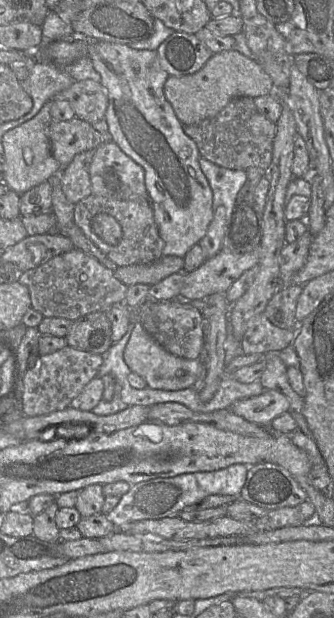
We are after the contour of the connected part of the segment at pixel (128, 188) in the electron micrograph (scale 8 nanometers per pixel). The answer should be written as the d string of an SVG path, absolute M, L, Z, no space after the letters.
M105 141L89 166L92 193L120 200L149 199L144 169L113 141Z

